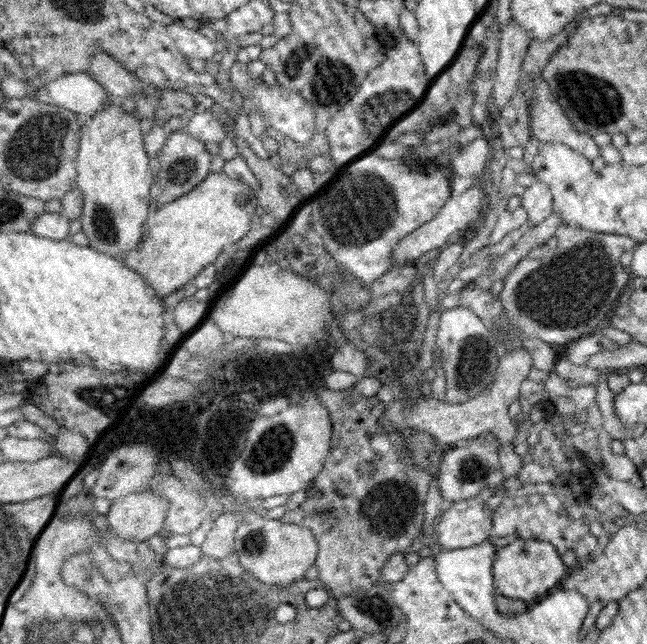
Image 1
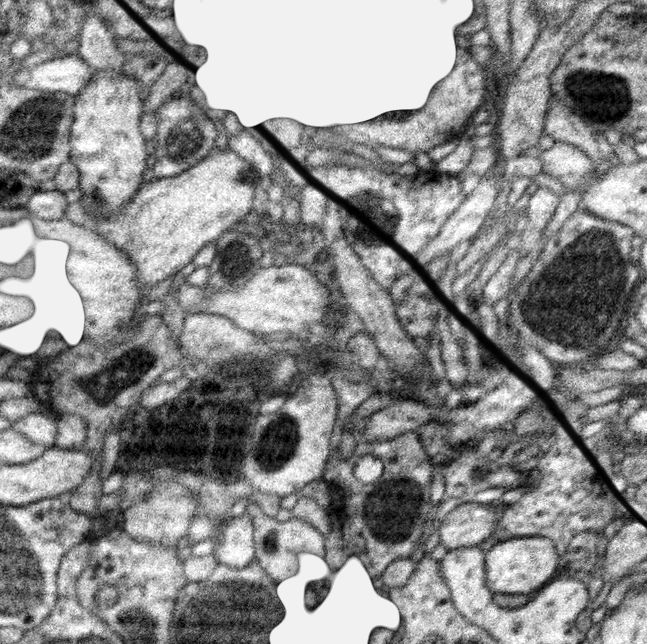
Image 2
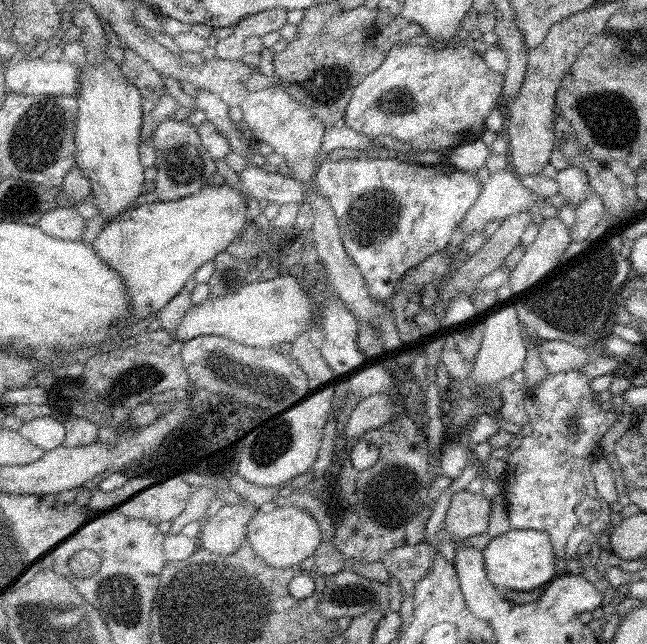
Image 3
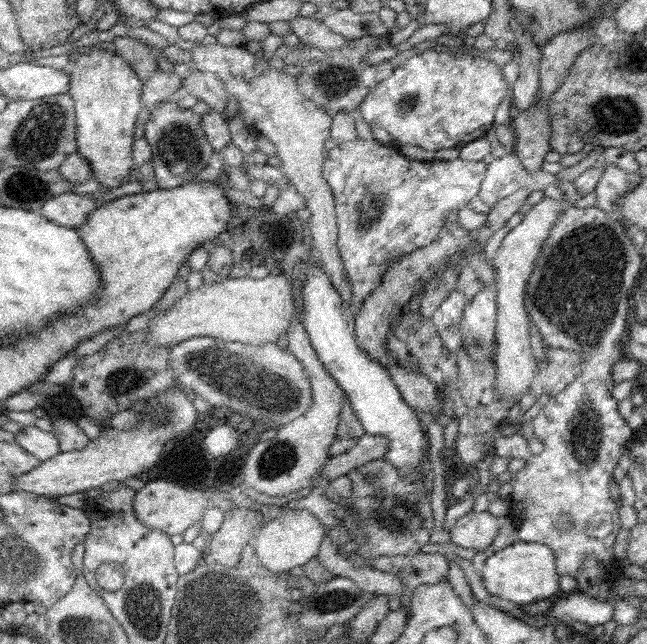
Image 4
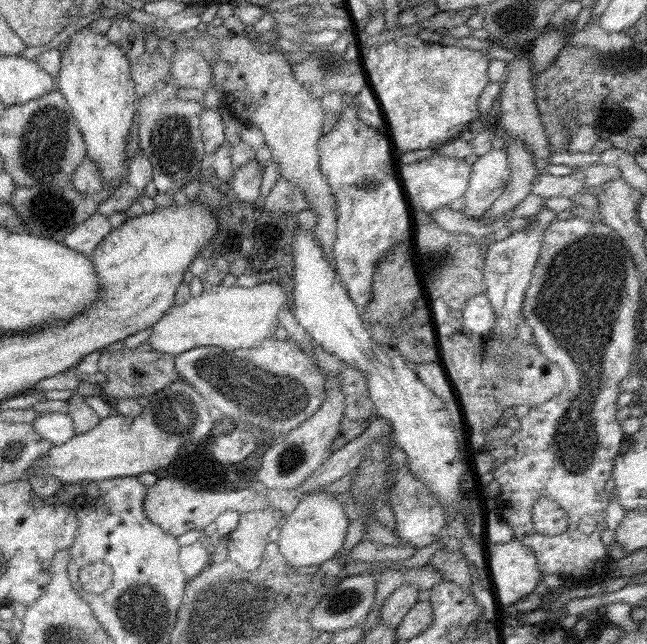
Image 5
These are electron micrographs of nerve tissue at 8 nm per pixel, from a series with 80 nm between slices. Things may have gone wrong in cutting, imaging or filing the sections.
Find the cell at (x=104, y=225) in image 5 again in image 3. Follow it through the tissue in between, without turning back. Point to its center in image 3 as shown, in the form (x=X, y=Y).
(x=62, y=223)

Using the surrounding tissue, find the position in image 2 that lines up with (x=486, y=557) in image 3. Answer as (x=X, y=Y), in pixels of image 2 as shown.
(x=482, y=565)

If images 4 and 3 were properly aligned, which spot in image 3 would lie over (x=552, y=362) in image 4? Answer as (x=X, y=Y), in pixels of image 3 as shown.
(x=540, y=350)

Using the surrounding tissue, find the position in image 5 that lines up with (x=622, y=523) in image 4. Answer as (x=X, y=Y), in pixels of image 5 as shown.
(x=609, y=522)

